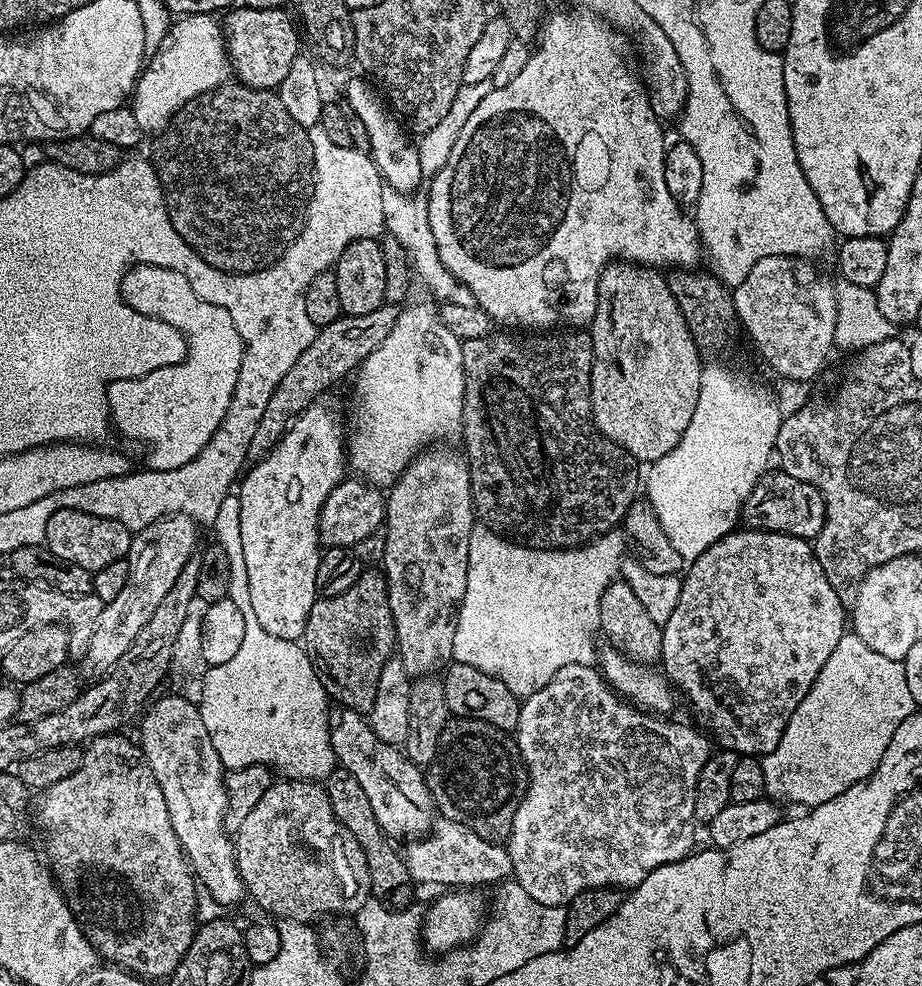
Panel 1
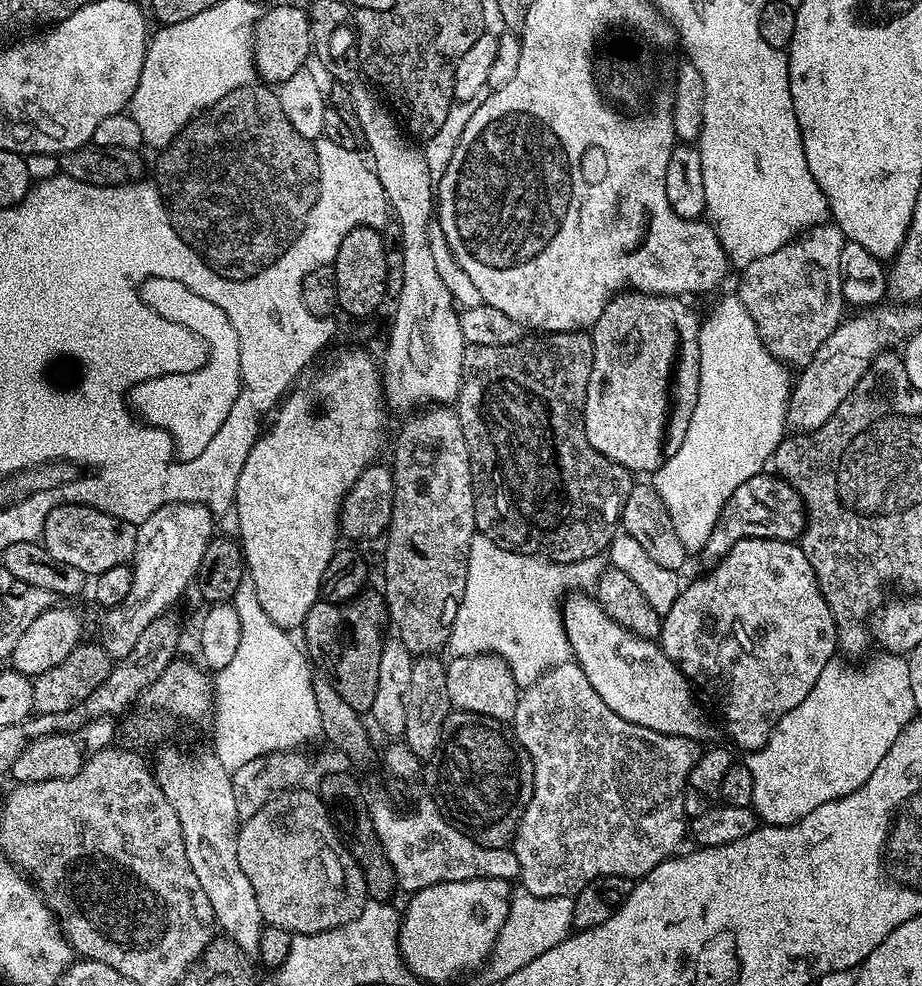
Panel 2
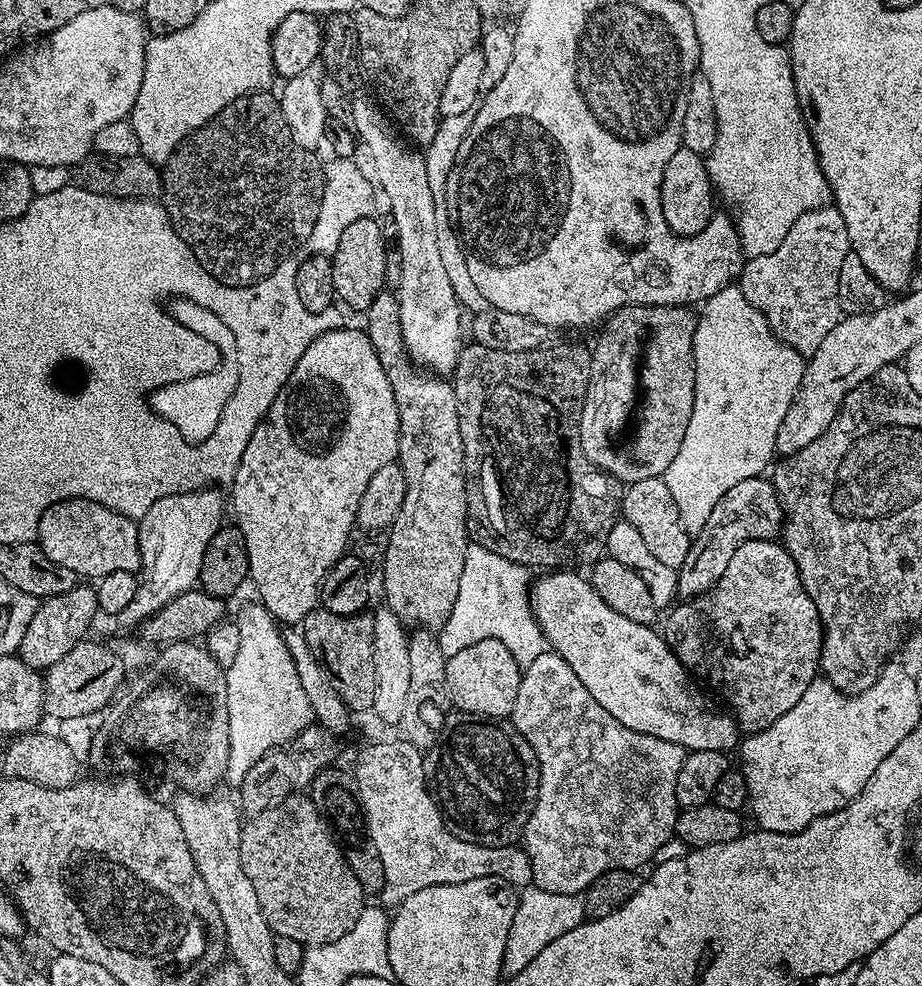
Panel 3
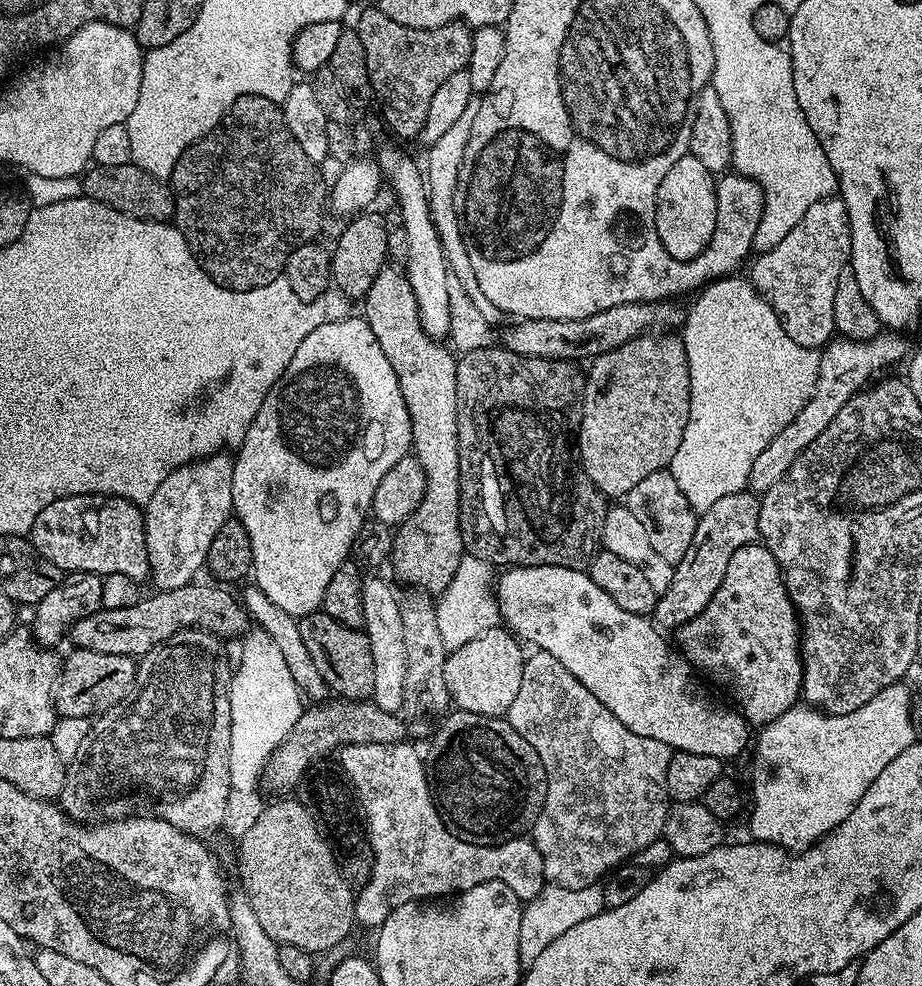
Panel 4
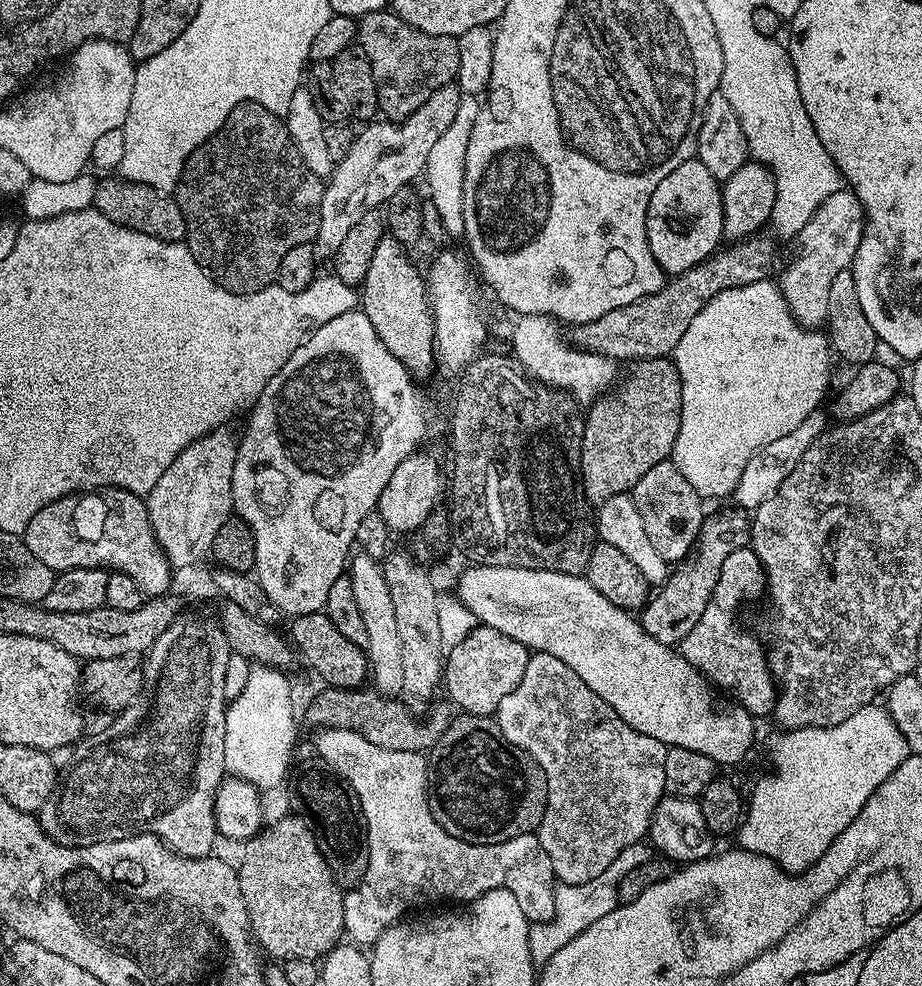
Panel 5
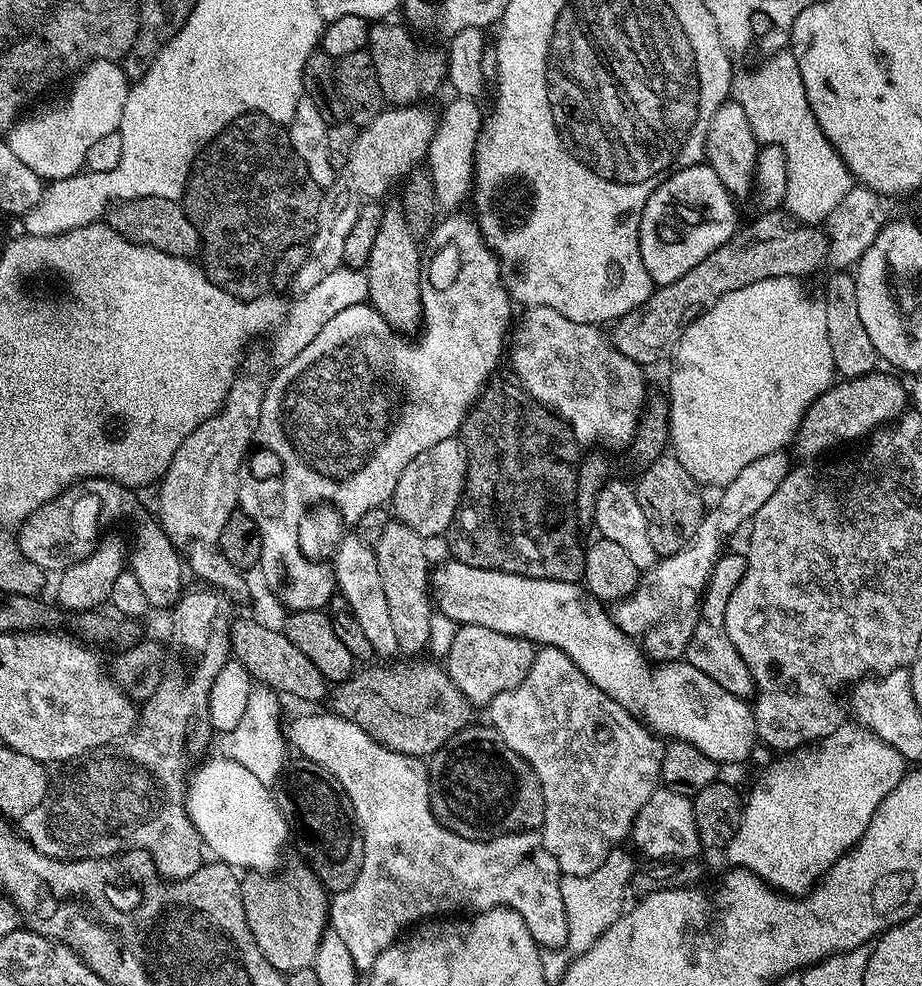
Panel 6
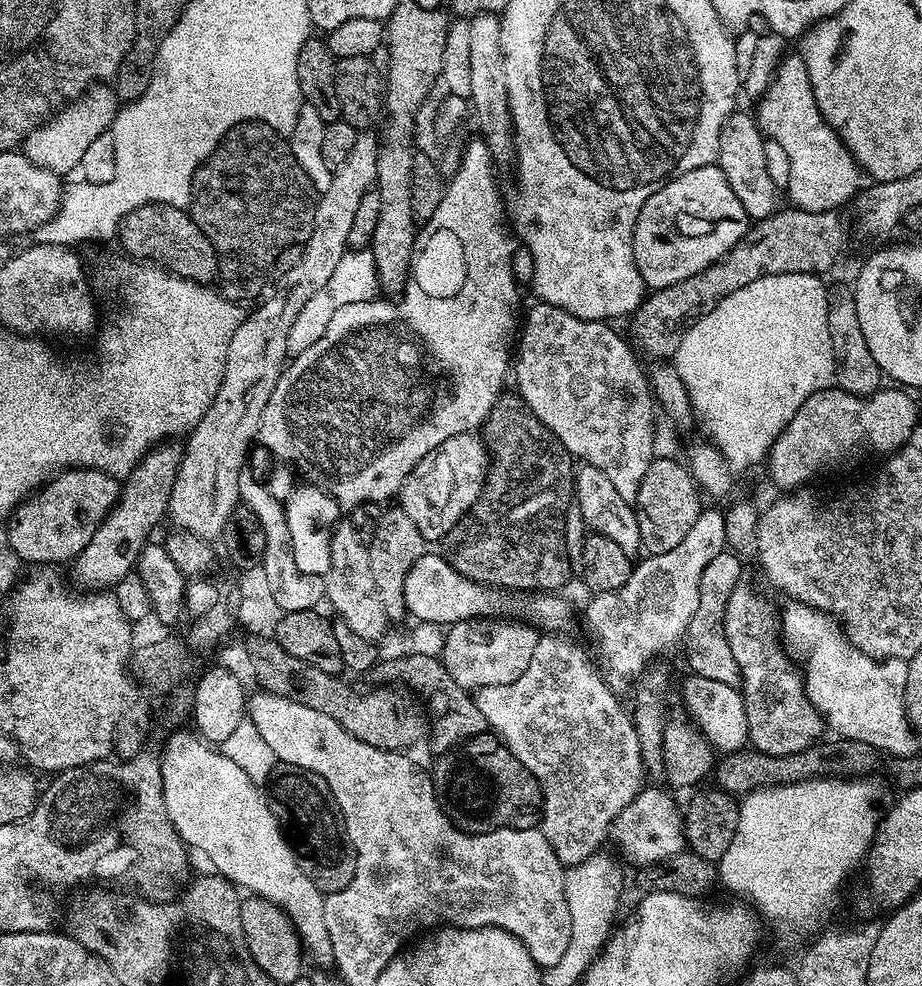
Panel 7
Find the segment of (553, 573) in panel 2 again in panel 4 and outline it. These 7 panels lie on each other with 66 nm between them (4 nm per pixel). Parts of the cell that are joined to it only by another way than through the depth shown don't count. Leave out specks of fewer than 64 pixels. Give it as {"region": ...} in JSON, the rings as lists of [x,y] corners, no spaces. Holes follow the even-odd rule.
{"region":[[[464,555],[450,586],[446,591],[439,593],[434,604],[438,631],[442,633],[442,642],[448,649],[466,646],[466,642],[470,642],[470,638],[478,638],[478,634],[495,628],[501,623],[500,609],[493,596],[493,565],[477,556]]]}

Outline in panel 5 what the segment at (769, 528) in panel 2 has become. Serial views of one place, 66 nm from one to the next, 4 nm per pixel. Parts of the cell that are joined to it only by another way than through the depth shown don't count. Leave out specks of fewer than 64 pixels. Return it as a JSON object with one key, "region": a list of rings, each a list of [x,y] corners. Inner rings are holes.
{"region":[[[743,511],[716,512],[705,519],[700,528],[700,536],[696,539],[694,555],[680,568],[671,573],[664,581],[660,592],[651,597],[639,613],[640,625],[654,638],[654,642],[662,642],[669,646],[678,646],[694,630],[702,610],[706,610],[706,602],[710,602],[710,594],[714,594],[714,586],[718,586],[718,574],[722,570],[722,562],[734,554],[734,550],[745,547],[750,540],[750,520]]]}

